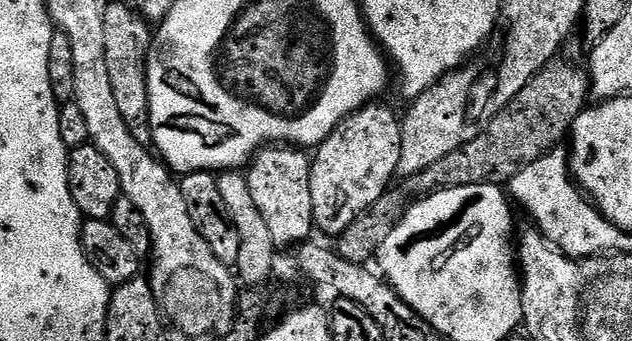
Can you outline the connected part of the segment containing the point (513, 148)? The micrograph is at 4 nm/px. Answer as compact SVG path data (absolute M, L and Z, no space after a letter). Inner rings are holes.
M556 58L547 63L517 94L517 98L503 107L490 120L489 126L473 138L473 142L465 142L465 146L453 150L453 154L445 154L445 158L433 162L433 166L421 170L421 174L402 177L383 192L377 203L338 237L339 255L354 264L374 261L381 242L389 238L389 230L397 226L400 218L407 213L408 206L416 200L457 186L508 185L521 169L558 147L570 135L575 120L588 105L590 97L589 74L582 67L561 61Z

